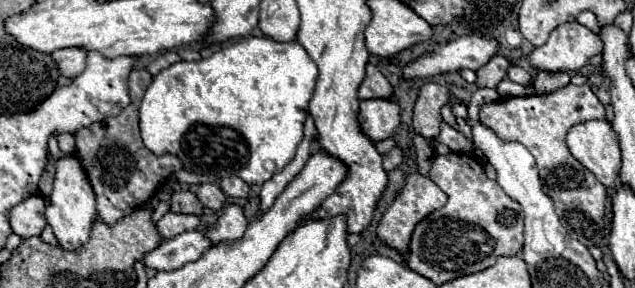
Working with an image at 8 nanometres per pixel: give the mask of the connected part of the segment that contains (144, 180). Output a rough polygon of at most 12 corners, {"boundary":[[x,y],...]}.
{"boundary":[[131,71],[131,103],[75,133],[75,155],[113,225],[145,205],[177,157],[139,137],[151,75]]}

